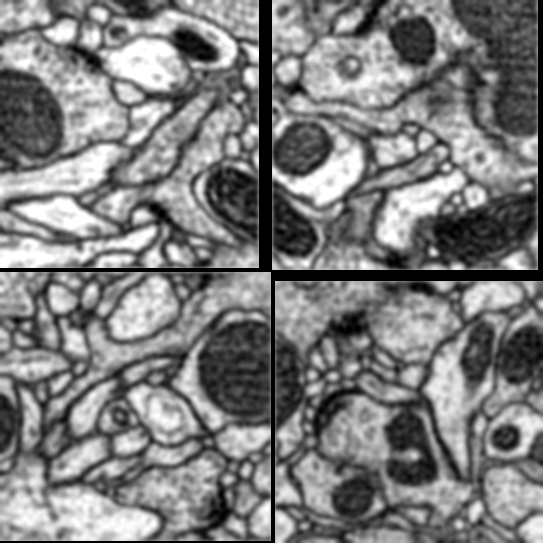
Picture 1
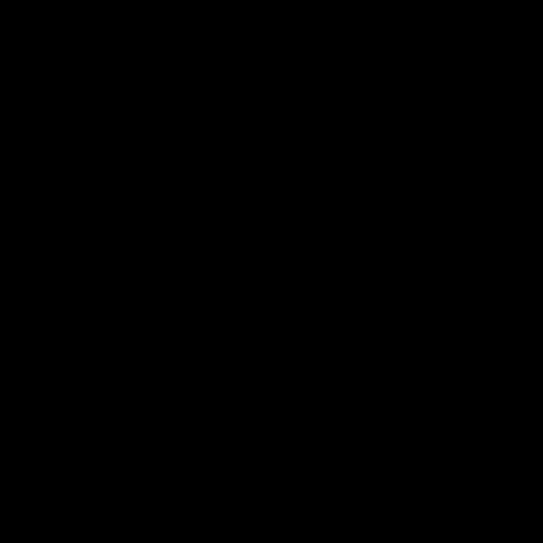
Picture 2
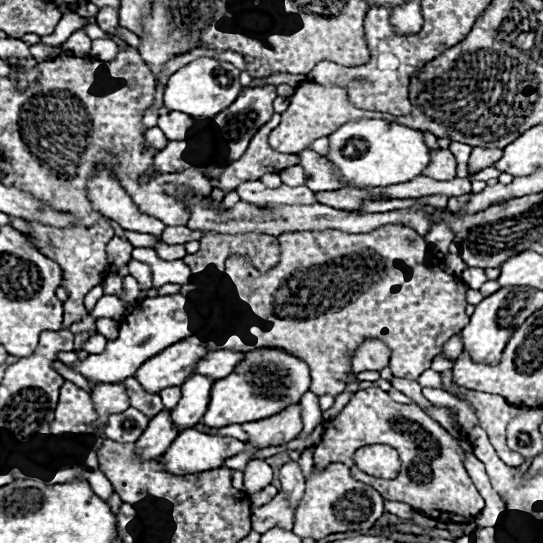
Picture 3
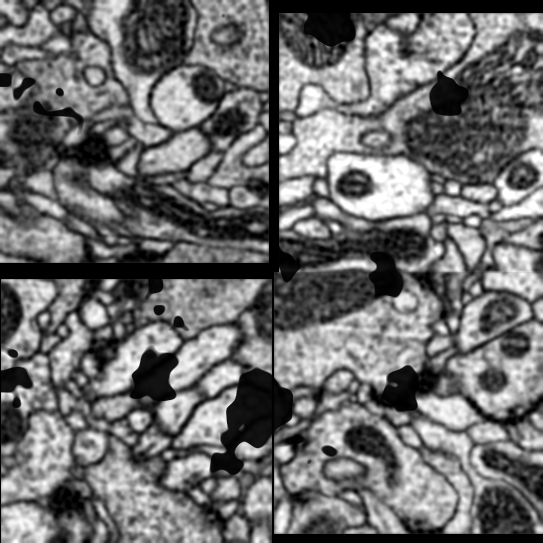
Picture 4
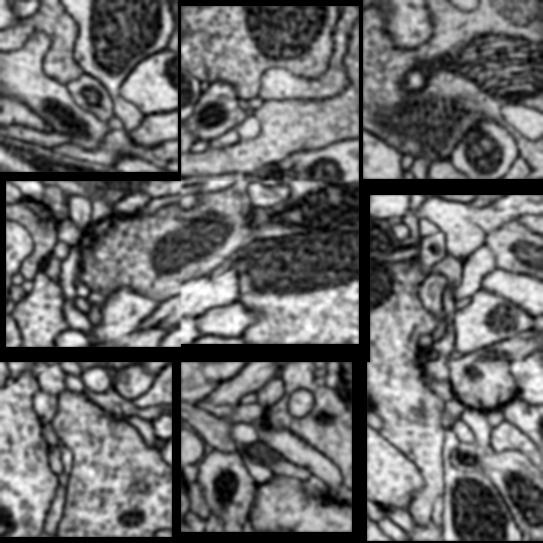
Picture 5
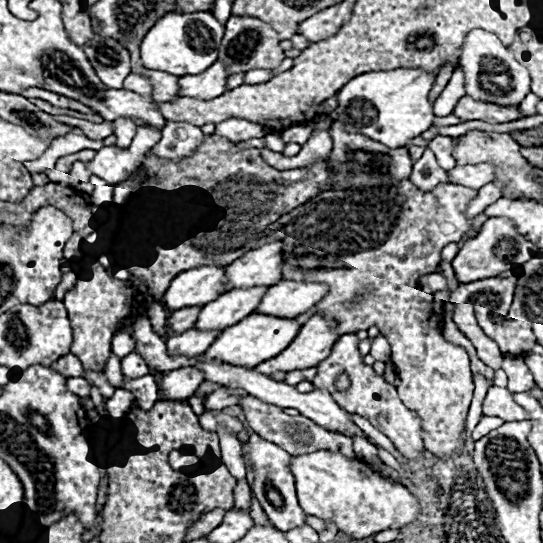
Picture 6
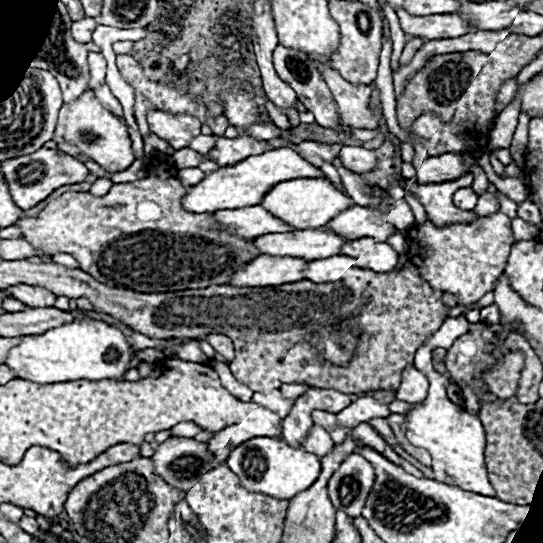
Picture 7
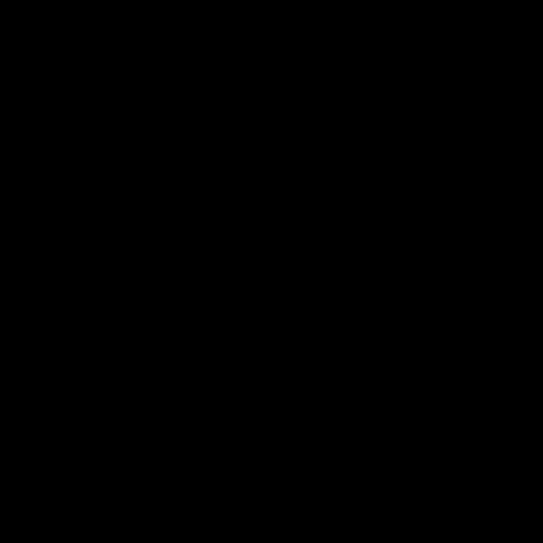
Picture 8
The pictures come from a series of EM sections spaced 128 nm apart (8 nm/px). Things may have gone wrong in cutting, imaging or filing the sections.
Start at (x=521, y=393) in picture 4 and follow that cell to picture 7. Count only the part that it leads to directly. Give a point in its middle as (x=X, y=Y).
(x=96, y=130)

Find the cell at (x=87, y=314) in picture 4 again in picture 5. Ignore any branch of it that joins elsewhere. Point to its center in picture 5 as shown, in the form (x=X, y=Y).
(x=76, y=319)

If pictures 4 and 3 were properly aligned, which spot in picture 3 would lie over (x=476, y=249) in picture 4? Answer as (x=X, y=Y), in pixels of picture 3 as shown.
(x=491, y=212)

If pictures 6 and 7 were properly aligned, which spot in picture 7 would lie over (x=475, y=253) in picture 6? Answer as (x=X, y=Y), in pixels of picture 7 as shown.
(x=67, y=182)

